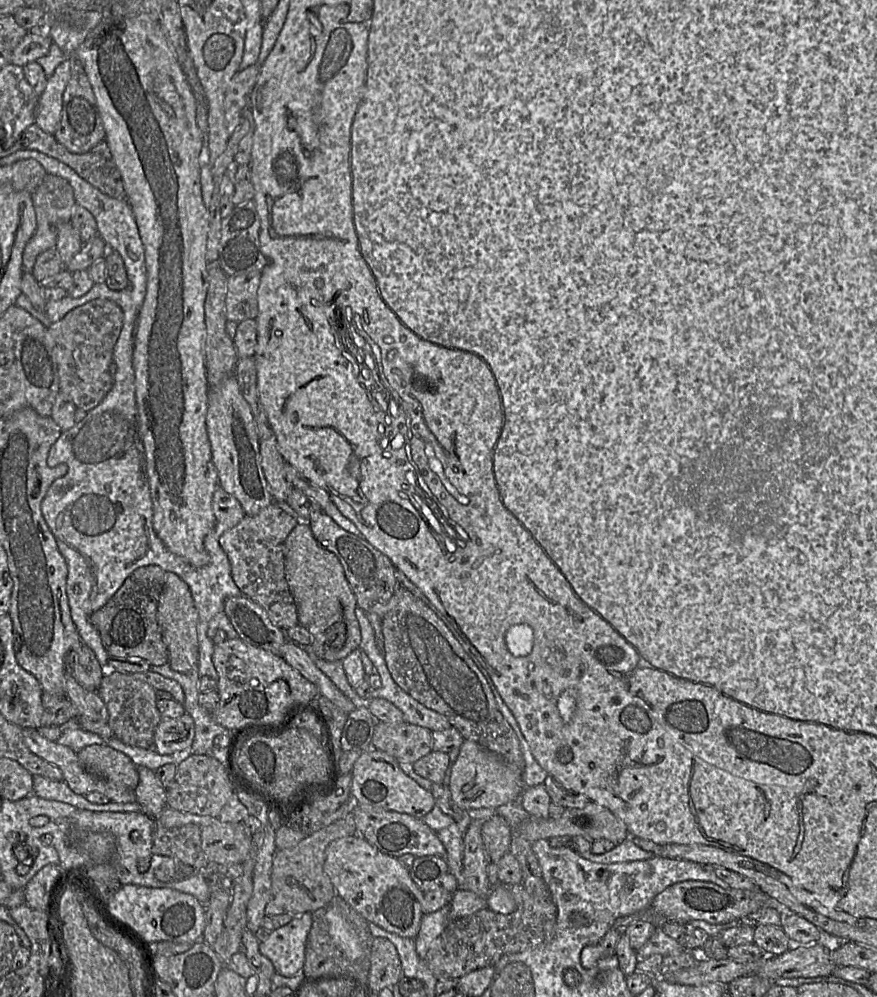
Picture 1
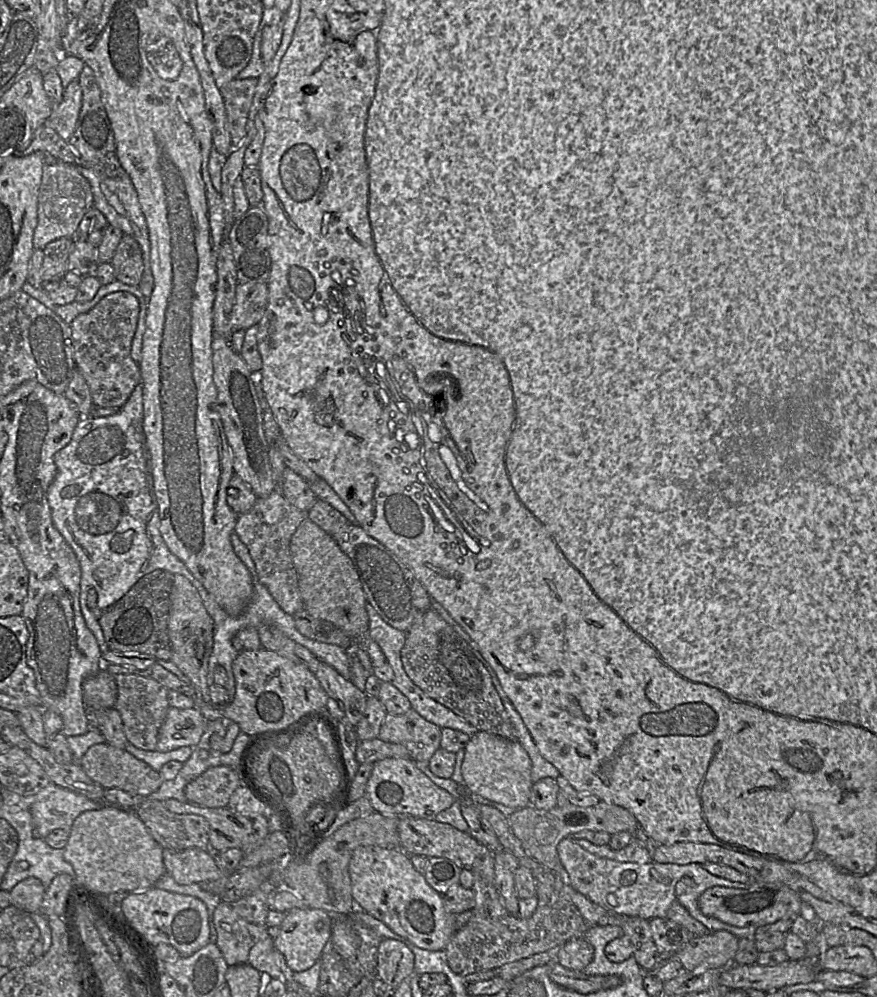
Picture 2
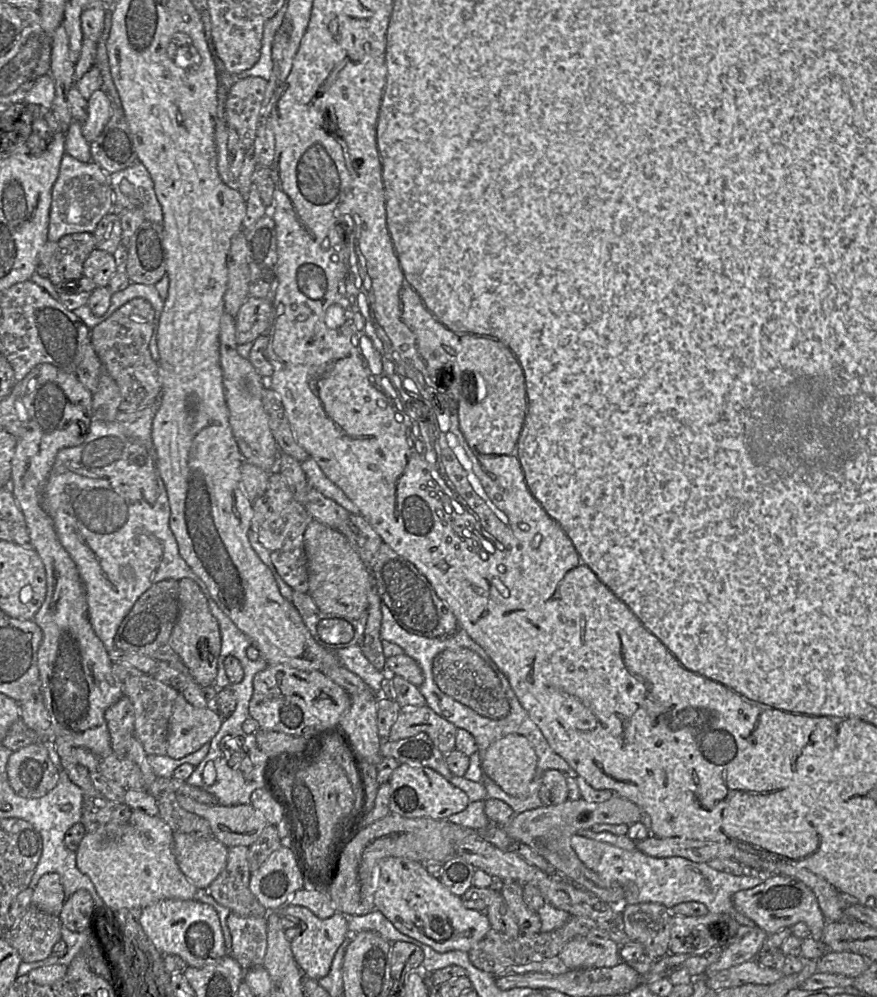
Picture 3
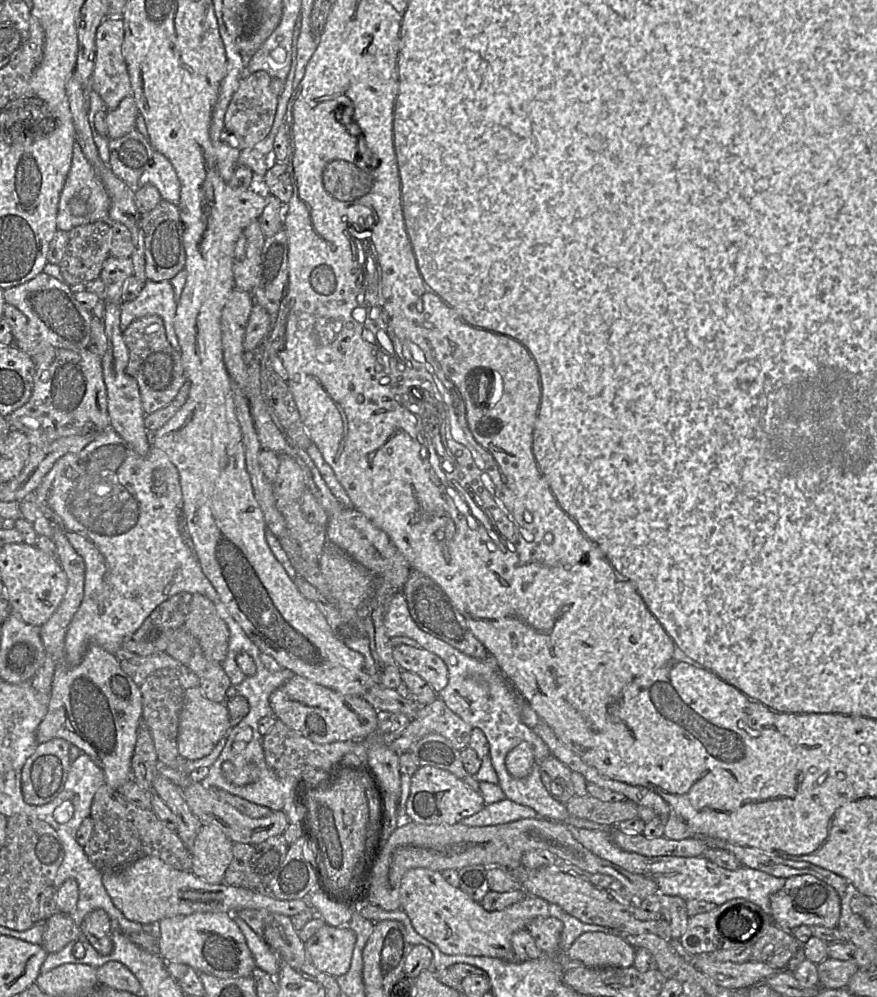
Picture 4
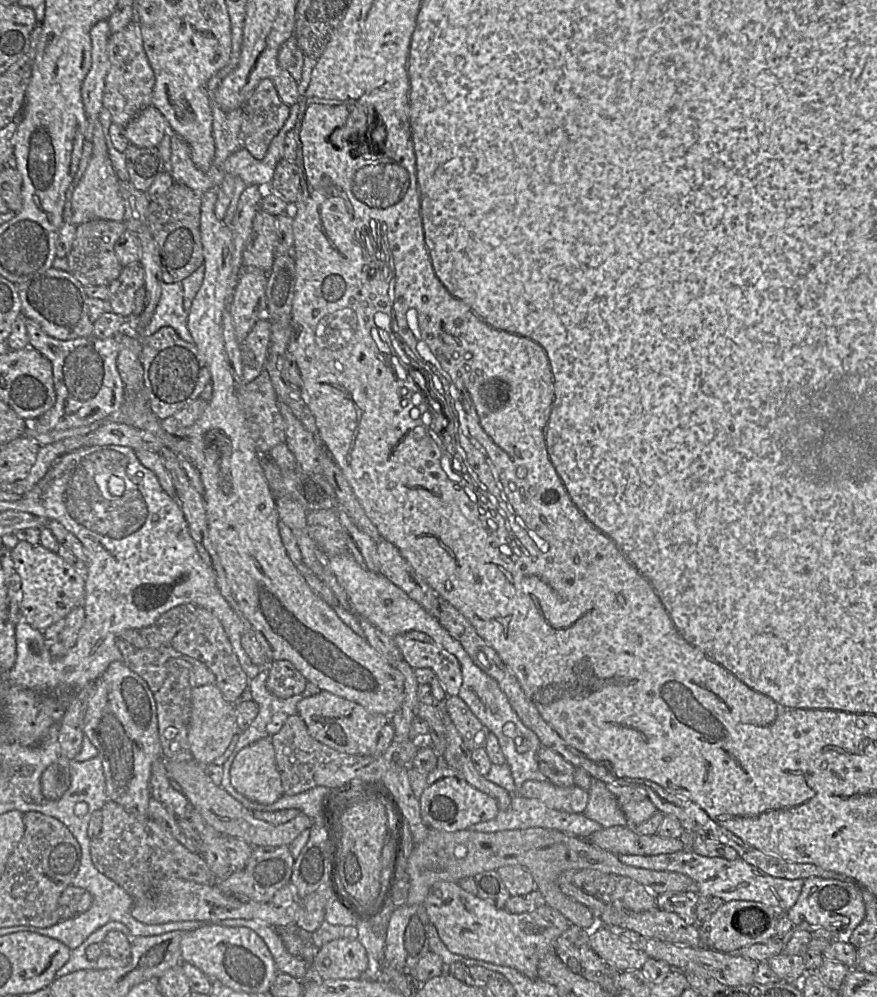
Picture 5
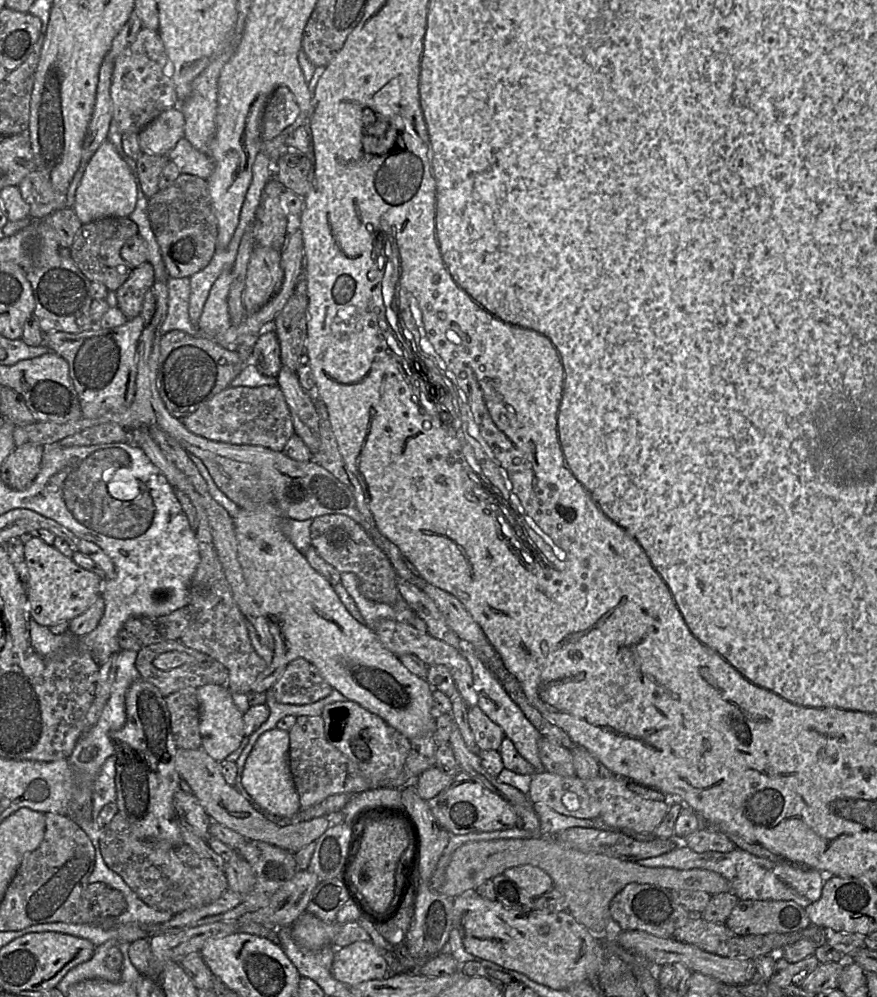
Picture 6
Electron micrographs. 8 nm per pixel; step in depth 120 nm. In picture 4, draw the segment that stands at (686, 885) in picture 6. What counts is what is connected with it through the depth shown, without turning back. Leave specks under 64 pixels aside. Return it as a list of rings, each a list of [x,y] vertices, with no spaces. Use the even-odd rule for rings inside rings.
[[[526,818],[495,826],[471,827],[456,824],[420,824],[413,821],[398,826],[383,843],[374,858],[366,902],[386,911],[401,909],[400,886],[405,873],[414,868],[426,868],[438,872],[459,870],[468,865],[500,867],[517,871],[522,857],[533,850],[546,850],[561,860],[591,874],[606,874],[616,878],[632,895],[634,902],[659,892],[657,883],[644,875],[631,873],[610,861],[602,859],[579,843],[563,822],[546,818]]]

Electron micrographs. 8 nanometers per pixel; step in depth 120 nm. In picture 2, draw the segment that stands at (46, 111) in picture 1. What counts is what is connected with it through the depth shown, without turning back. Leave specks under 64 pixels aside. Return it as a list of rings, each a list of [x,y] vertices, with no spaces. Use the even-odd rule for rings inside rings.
[[[73,80],[65,88],[62,101],[54,108],[46,121],[60,137],[68,141],[72,136],[82,105],[82,90],[78,80]]]

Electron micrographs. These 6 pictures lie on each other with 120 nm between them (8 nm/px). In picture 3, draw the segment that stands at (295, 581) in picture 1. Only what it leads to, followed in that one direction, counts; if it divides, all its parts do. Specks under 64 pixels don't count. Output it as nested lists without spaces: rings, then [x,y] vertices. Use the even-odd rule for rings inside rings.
[[[315,519],[304,533],[308,565],[308,593],[320,611],[333,618],[361,619],[372,591],[372,578],[349,539],[339,531]]]

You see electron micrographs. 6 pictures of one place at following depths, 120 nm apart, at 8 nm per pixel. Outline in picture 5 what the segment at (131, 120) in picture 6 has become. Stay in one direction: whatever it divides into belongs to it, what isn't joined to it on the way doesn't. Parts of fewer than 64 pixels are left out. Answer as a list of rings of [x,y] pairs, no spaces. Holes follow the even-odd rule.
[[[131,22],[123,30],[110,34],[107,43],[107,53],[109,58],[109,70],[105,78],[103,107],[108,110],[113,122],[123,128],[144,108],[152,106],[151,101],[155,84],[155,75],[144,51],[139,25]]]

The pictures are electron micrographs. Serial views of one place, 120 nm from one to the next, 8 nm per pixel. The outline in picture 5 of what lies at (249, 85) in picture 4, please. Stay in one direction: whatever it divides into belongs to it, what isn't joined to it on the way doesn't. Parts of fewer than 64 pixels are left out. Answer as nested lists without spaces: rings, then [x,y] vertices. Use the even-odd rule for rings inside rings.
[[[263,79],[240,109],[242,146],[261,159],[288,119],[290,106],[281,100],[273,81]]]

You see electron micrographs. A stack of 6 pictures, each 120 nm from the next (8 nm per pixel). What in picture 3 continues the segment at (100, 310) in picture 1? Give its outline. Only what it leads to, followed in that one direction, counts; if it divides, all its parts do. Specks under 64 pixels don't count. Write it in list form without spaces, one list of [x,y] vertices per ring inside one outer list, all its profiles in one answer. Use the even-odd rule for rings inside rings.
[[[143,298],[128,301],[91,328],[90,341],[101,360],[103,370],[119,387],[122,396],[120,411],[139,411],[156,405],[161,395],[158,363],[150,351],[150,341],[155,330],[154,310]]]

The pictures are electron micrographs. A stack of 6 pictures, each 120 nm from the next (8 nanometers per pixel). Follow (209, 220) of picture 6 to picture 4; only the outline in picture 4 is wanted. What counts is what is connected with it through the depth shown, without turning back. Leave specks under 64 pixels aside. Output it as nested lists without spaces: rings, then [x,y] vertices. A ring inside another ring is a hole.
[[[161,199],[153,210],[141,215],[139,227],[144,244],[146,279],[153,282],[170,281],[184,270],[186,262],[185,226],[178,204]]]

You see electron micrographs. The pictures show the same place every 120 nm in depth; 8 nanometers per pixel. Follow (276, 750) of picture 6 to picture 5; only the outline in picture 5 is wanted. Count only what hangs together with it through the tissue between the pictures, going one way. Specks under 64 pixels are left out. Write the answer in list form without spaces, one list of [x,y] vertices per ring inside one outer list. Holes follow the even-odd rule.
[[[271,736],[238,752],[230,768],[232,786],[251,801],[271,804],[284,793]]]

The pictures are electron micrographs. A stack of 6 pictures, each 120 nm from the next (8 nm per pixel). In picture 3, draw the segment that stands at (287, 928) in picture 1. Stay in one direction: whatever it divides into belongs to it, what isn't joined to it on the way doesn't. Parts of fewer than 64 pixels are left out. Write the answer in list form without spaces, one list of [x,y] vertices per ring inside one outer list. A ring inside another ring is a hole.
[[[288,903],[279,909],[279,916],[295,920],[296,926],[302,929],[301,934],[290,941],[293,958],[300,970],[304,975],[316,981],[325,977],[331,969],[337,950],[348,936],[349,930],[346,916],[336,912],[329,918],[321,919],[304,906]]]

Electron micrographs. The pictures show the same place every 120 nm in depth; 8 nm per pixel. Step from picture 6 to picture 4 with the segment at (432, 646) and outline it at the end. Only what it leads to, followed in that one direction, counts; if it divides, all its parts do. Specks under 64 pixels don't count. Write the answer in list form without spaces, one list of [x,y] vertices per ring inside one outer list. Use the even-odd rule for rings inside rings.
[[[399,645],[393,650],[393,658],[402,671],[419,675],[437,693],[448,683],[447,665],[430,651],[421,647]]]

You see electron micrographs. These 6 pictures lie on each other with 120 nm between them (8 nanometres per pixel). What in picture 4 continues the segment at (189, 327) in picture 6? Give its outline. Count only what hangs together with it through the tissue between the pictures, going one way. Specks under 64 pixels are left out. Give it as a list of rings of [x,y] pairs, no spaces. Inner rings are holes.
[[[146,281],[136,299],[121,302],[120,326],[124,330],[136,319],[148,315],[156,315],[164,323],[168,341],[174,348],[178,349],[178,341],[174,329],[176,310],[177,301],[170,281]]]

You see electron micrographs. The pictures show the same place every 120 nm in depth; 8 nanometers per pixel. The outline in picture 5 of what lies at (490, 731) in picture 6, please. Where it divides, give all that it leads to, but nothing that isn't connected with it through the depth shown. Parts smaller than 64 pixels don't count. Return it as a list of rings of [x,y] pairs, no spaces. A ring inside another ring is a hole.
[[[448,696],[444,703],[466,747],[471,751],[484,748],[490,731],[472,713],[465,702],[458,696]]]

